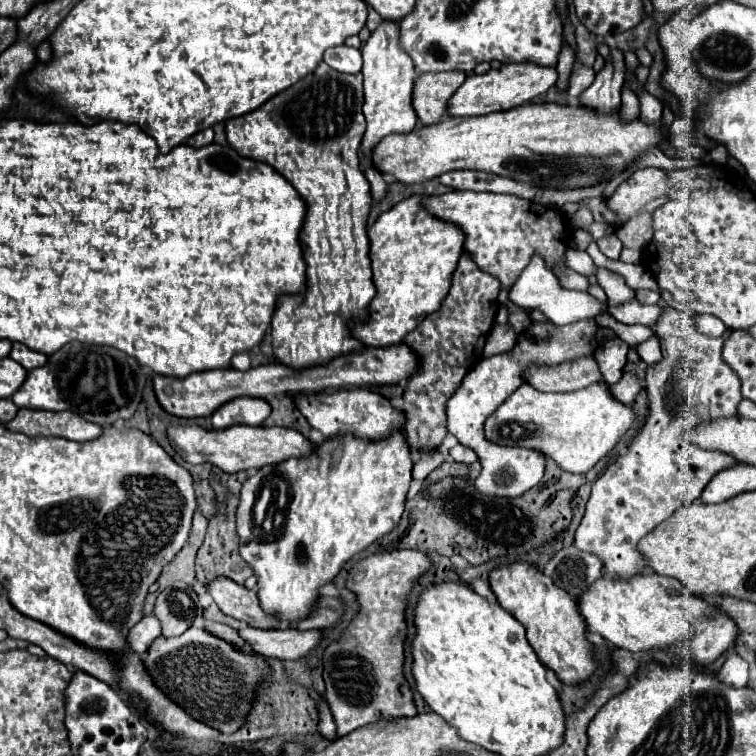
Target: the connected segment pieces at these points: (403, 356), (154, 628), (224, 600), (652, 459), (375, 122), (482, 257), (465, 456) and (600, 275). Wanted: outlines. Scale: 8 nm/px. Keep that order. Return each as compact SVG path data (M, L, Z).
M404 344L388 348L364 348L356 354L334 358L328 366L316 366L310 370L294 372L282 364L268 364L250 368L246 372L228 368L228 370L208 370L186 376L184 380L154 376L152 386L158 404L172 416L178 418L206 418L218 410L224 402L238 396L256 396L266 398L270 394L280 396L286 392L320 392L324 388L350 388L350 386L368 386L368 384L398 384L406 382L410 374L418 370L418 358L410 354L410 348Z
M144 616L142 622L138 622L126 636L126 642L128 642L128 648L132 652L136 652L142 656L146 654L148 646L152 644L154 638L160 636L160 622L156 620L156 616Z
M214 578L208 582L206 588L224 614L236 620L244 620L254 628L278 626L278 622L260 608L260 602L254 590L248 590L236 582L230 582L230 578Z
M664 308L662 318L654 324L652 330L656 332L656 336L658 336L658 340L660 340L660 344L662 344L662 360L660 360L658 364L654 364L654 366L648 366L648 370L646 370L646 392L648 392L648 400L650 400L650 416L648 416L648 422L646 422L646 426L638 432L638 436L632 440L632 444L630 444L630 448L628 448L628 454L620 456L620 458L618 458L612 466L608 466L606 472L594 482L594 486L592 486L592 496L590 496L590 500L588 500L588 504L586 504L586 514L584 514L584 518L582 518L582 522L580 522L578 530L576 530L576 540L574 540L574 546L576 546L578 550L582 550L582 552L592 552L592 554L596 554L596 556L602 560L602 564L604 564L604 576L610 578L610 580L628 580L628 578L634 578L634 576L638 576L638 574L650 570L648 564L646 564L646 558L644 558L644 556L640 554L640 550L638 550L638 540L642 540L648 532L652 532L660 522L664 522L666 518L670 518L670 516L672 516L678 508L682 508L686 502L700 498L700 494L702 494L702 490L706 488L706 484L708 484L718 472L722 472L722 470L726 470L726 468L738 464L738 460L734 460L734 456L730 456L730 454L726 454L726 452L720 452L720 450L708 452L708 450L702 450L702 448L694 446L694 444L688 440L690 432L696 430L698 424L708 422L708 420L714 420L714 418L718 420L718 418L728 418L728 416L736 416L736 414L738 414L738 404L740 404L740 400L742 400L742 392L740 392L742 382L738 382L738 374L734 374L734 370L730 370L730 366L726 366L726 362L722 362L722 342L724 342L724 340L722 340L722 338L708 338L708 336L702 336L702 334L694 328L694 322L692 322L684 312L678 312L678 310L674 310L674 308Z
M382 22L368 42L362 46L362 76L364 76L364 116L366 116L366 132L362 138L362 166L364 176L368 178L372 186L372 200L378 204L388 194L388 182L384 180L386 174L382 174L372 164L372 152L374 146L388 134L408 134L414 130L414 124L418 122L418 116L412 108L412 88L414 88L414 66L408 54L404 54L398 48L398 24L394 22Z
M452 190L440 196L430 196L424 200L430 214L434 214L440 220L458 224L466 234L464 250L472 256L472 260L478 264L478 268L494 278L500 280L502 290L510 290L514 286L514 280L522 274L522 270L530 264L532 256L542 256L548 270L554 272L554 266L566 266L566 250L570 242L570 226L562 210L544 206L540 202L530 202L526 198L518 198L514 194L490 194L490 192L470 192L470 190Z
M456 444L452 450L450 450L450 456L456 460L456 462L462 462L462 464L474 464L478 460L476 452L470 450L468 446L462 446L462 444Z
M596 268L596 278L608 296L608 306L622 306L634 300L634 290L624 282L620 274L614 274L606 268Z

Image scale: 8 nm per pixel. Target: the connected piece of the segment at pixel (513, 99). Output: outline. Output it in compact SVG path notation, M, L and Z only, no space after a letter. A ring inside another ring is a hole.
M510 62L502 64L498 70L488 70L486 74L472 74L456 90L448 104L448 112L454 116L480 116L500 110L510 110L530 102L532 98L544 94L558 80L558 70L554 66L538 66L534 62Z

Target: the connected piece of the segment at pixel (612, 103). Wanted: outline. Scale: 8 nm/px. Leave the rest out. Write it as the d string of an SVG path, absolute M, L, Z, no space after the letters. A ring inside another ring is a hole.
M610 48L610 60L596 74L594 84L586 92L582 92L580 104L602 112L612 112L620 106L622 86L624 86L624 56L622 50Z

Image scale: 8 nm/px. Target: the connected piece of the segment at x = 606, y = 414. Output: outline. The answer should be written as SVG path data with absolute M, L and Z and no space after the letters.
M604 380L574 392L540 392L530 384L522 384L486 420L486 438L500 446L538 450L562 470L584 474L618 444L634 426L636 416L630 404L622 404L610 394Z

